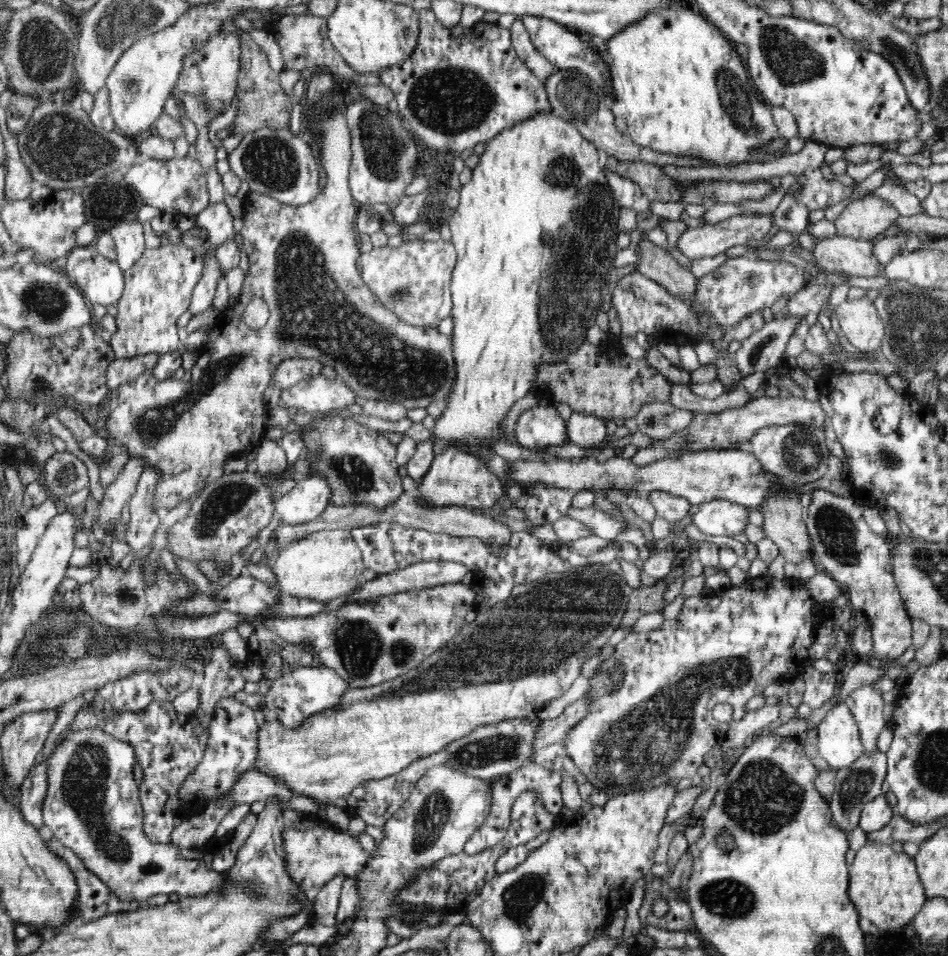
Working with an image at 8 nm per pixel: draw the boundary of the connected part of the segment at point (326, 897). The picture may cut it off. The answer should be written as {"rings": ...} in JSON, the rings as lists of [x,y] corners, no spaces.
{"rings":[[[340,872],[330,882],[326,882],[322,888],[313,892],[316,914],[314,922],[325,926],[338,924],[336,914],[341,897],[342,883],[345,878],[343,872]]]}

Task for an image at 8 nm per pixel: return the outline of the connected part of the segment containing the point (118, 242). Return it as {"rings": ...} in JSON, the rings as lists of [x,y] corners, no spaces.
{"rings":[[[136,220],[115,225],[111,230],[115,241],[116,262],[125,271],[142,256],[145,249],[144,230]]]}

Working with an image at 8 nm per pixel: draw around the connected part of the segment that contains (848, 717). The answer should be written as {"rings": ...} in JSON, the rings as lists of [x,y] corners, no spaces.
{"rings":[[[836,703],[817,726],[817,745],[832,770],[850,766],[863,753],[860,729],[846,703]]]}

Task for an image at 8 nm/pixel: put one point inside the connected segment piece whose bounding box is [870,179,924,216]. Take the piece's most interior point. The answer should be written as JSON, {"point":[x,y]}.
{"point":[907,204]}

